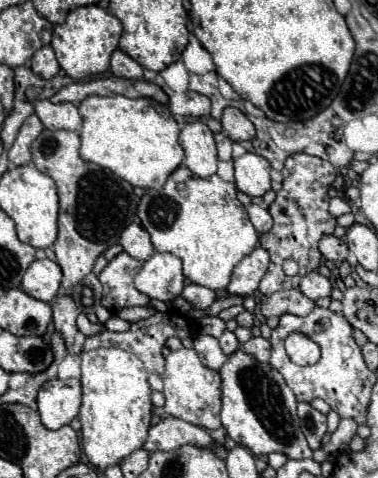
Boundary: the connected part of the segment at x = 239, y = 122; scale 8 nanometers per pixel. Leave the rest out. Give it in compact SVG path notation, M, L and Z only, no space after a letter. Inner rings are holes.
M225 107L223 117L221 117L221 125L223 125L223 133L231 141L247 141L255 135L253 123L247 119L245 113L241 113L235 107Z

